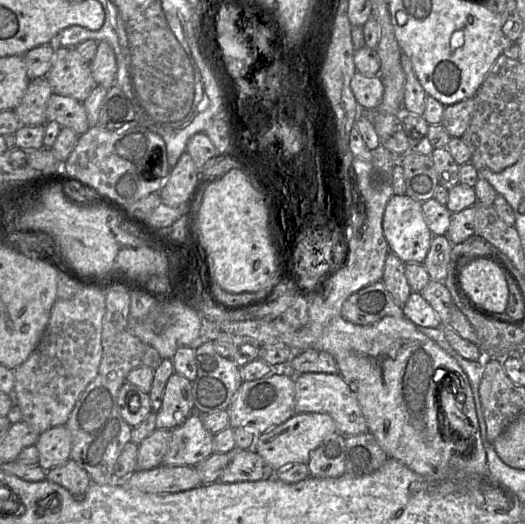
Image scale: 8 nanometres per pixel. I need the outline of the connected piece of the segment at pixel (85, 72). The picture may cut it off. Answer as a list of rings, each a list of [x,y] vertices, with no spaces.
[[[56,46],[46,78],[53,93],[83,102],[95,87],[90,62],[85,62],[75,47]]]

